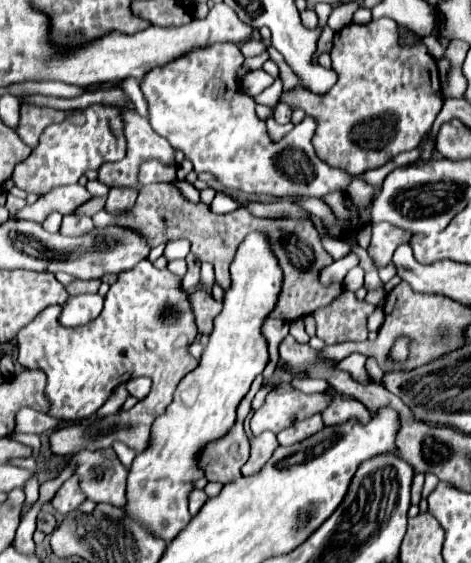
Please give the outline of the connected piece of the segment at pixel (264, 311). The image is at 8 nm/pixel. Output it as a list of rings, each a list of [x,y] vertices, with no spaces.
[[[252,232],[244,238],[230,264],[230,274],[232,286],[224,292],[224,308],[214,320],[214,332],[210,334],[198,368],[180,380],[172,404],[156,418],[156,424],[152,424],[148,448],[136,454],[130,466],[126,504],[122,510],[128,518],[136,518],[148,528],[152,536],[166,542],[174,540],[190,522],[188,496],[194,490],[194,482],[204,478],[200,452],[206,444],[230,432],[240,400],[268,364],[268,346],[260,334],[260,326],[276,304],[282,270],[262,234]]]

